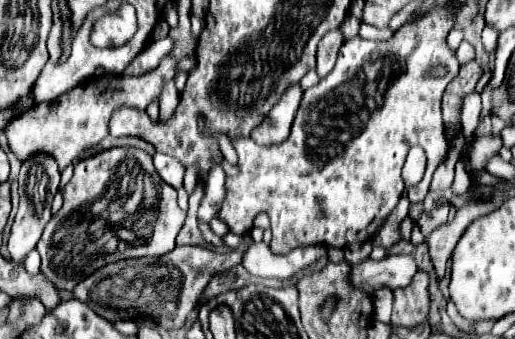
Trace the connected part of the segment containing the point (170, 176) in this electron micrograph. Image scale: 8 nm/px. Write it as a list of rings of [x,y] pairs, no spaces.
[[[154,155],[154,167],[158,171],[158,175],[162,177],[164,183],[168,183],[174,189],[182,187],[182,179],[184,179],[184,165],[178,159],[172,159],[170,155]]]

